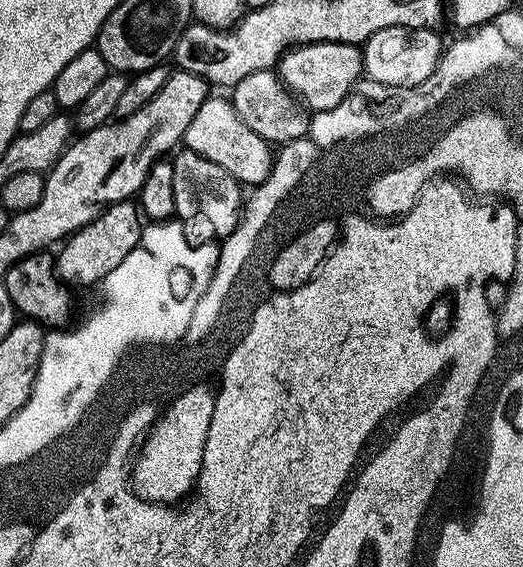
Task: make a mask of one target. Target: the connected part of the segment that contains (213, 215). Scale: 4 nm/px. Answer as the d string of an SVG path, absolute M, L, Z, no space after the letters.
M180 149L174 158L175 163L171 166L171 178L169 178L175 201L174 217L181 223L184 231L189 232L190 237L200 243L211 244L229 237L239 223L240 182L229 172L225 172L225 168L205 160L192 150Z

